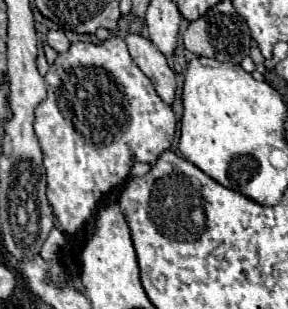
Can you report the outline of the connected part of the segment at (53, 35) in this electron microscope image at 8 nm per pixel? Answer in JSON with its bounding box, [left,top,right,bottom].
[47,29,69,53]

